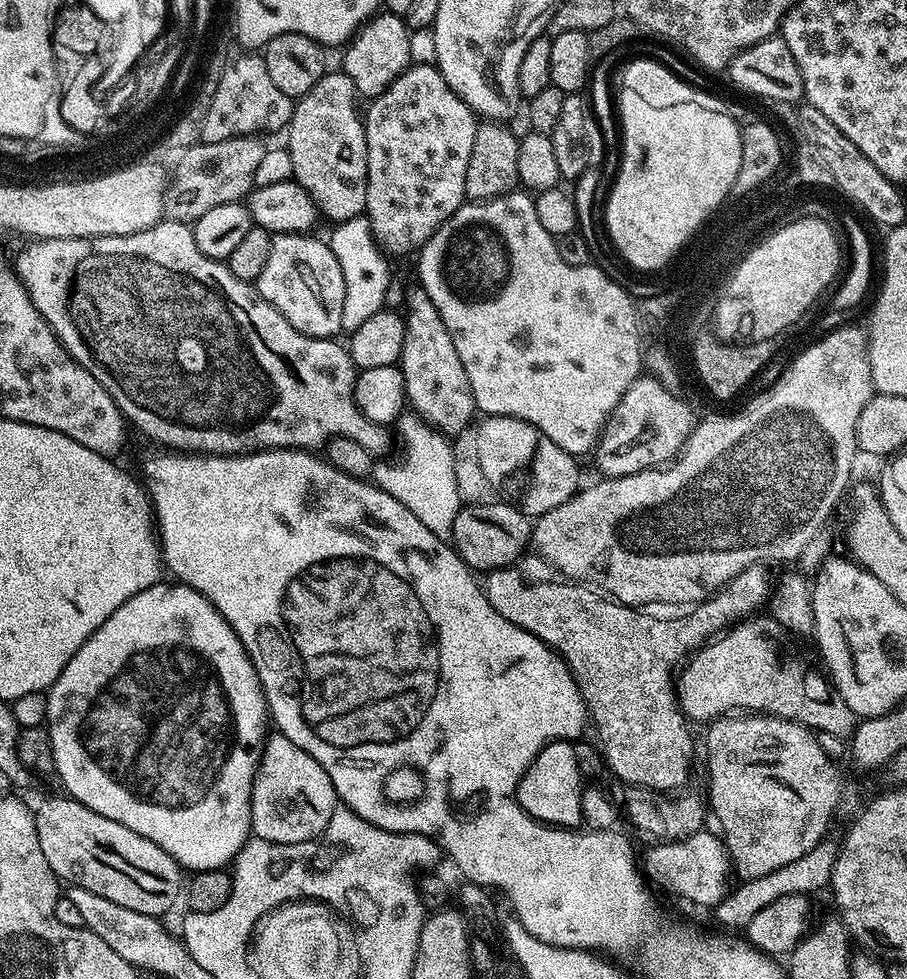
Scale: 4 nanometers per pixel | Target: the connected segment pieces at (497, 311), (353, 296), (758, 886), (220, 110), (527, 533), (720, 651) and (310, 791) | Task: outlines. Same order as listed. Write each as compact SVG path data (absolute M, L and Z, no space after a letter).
M513 190L493 200L466 202L425 242L423 248L419 249L419 256L419 287L424 289L434 306L438 306L438 314L442 314L442 322L446 322L454 350L458 350L458 358L462 358L462 366L466 370L477 409L488 416L517 416L519 420L532 424L542 435L550 438L550 442L574 457L583 457L583 452L591 453L604 430L604 423L612 417L612 411L618 406L622 394L626 394L628 387L642 372L642 343L640 344L640 328L636 325L638 308L637 305L636 308L632 305L634 300L628 290L595 263L570 266L570 262L562 262L556 249L556 237L546 234L542 222L538 222L536 201L524 190Z
M365 215L343 220L333 228L328 245L342 269L345 282L345 301L342 304L342 330L351 334L372 314L380 312L390 286L388 264Z
M821 839L813 848L806 850L806 854L802 854L802 858L789 862L786 866L778 866L778 870L770 870L770 874L762 874L758 878L741 879L739 881L741 884L737 883L729 891L728 896L722 898L722 902L716 905L714 915L730 927L727 929L744 930L747 929L750 918L754 918L754 914L758 914L758 910L770 906L770 902L774 902L777 898L784 898L786 894L802 894L811 897L812 892L820 892L823 888L825 891L832 883L834 862L838 851L837 841L834 842L830 839Z
M240 54L236 61L233 59L227 65L218 82L217 92L213 95L209 109L206 110L206 118L198 125L199 139L206 143L222 142L224 139L232 139L235 136L259 137L262 132L283 133L292 122L292 110L294 107L293 97L282 94L274 81L270 79L270 73L266 71L266 62L260 54Z
M472 504L469 508L467 505L461 507L454 518L450 543L469 568L481 568L484 574L498 568L507 568L515 565L524 547L529 547L532 534L529 517L519 507L508 504Z
M758 614L741 621L719 638L705 644L683 665L684 673L682 668L678 676L678 699L685 717L692 722L711 722L733 710L753 710L758 714L797 720L805 728L811 728L820 734L825 732L828 736L851 737L858 723L854 710L846 706L842 694L838 694L827 679L824 681L814 669L807 668L802 661L784 653L783 646L772 637L781 635L781 632L780 624L772 619L771 615Z
M279 734L269 735L264 748L264 757L260 769L256 772L256 781L252 784L252 831L251 835L258 840L275 844L301 844L314 840L326 830L334 810L338 807L338 797L330 782L330 774L322 770L302 746L294 746L290 738Z

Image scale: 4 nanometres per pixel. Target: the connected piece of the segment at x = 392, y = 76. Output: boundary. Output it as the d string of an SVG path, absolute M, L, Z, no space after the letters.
M384 10L372 17L343 49L344 64L342 71L354 82L361 97L375 98L395 82L413 63L410 54L410 31L405 17L393 16Z

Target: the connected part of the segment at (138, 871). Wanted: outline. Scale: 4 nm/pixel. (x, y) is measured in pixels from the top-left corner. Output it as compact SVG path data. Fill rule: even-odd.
M59 795L42 801L34 812L38 846L42 846L42 854L46 854L55 876L65 885L85 888L141 914L160 918L163 912L170 911L172 903L182 896L182 869L176 859L150 838L134 834L130 826L122 826L122 822L114 822L67 795Z

